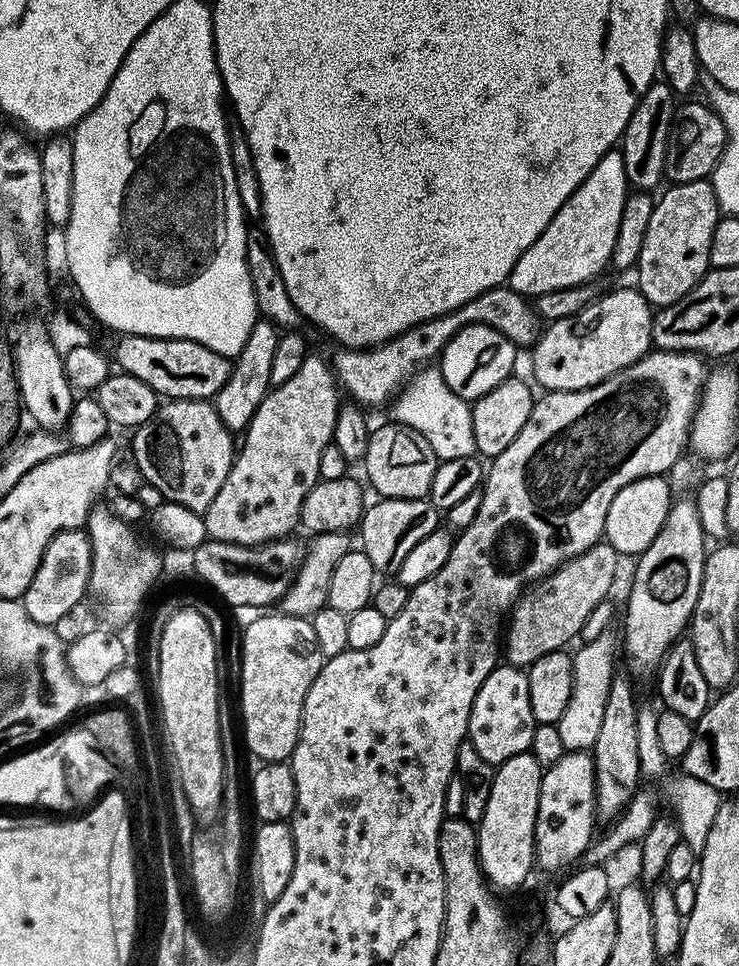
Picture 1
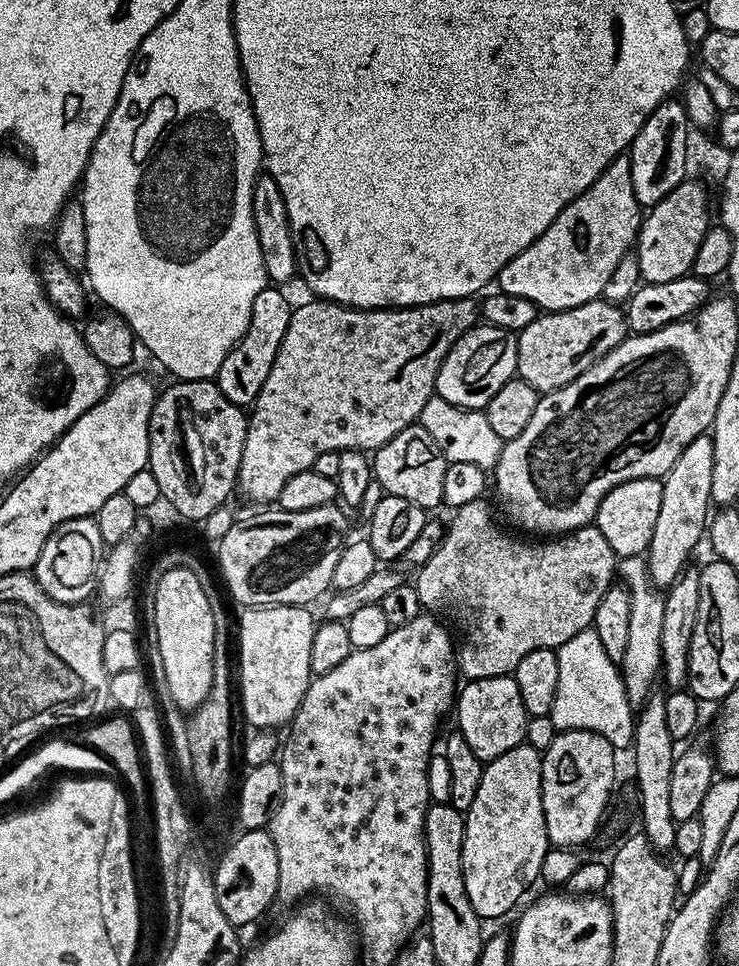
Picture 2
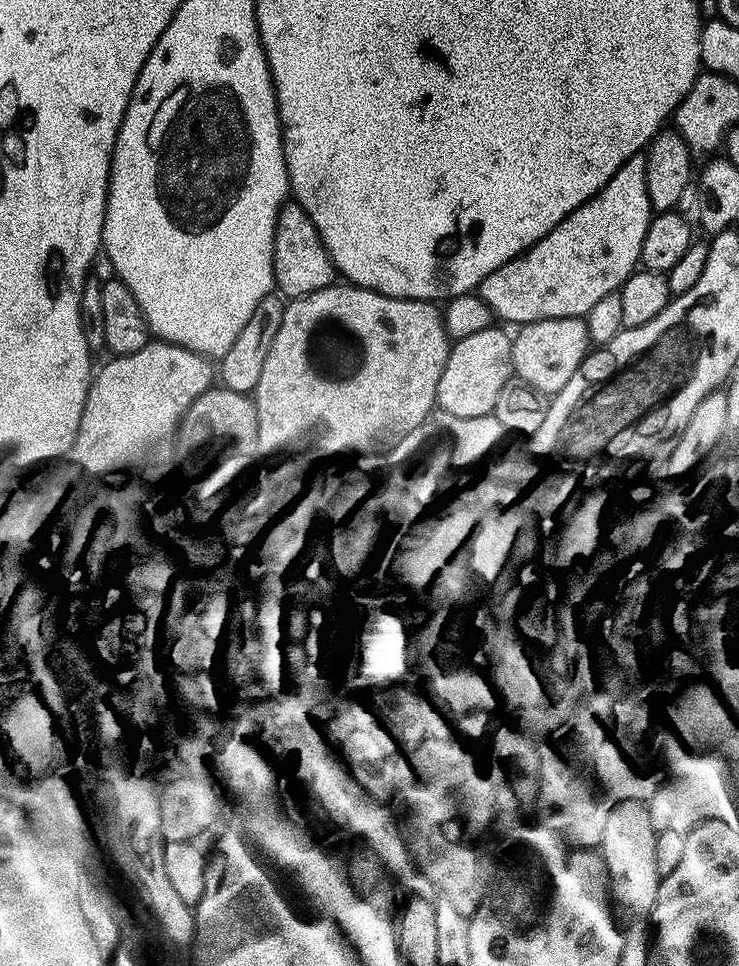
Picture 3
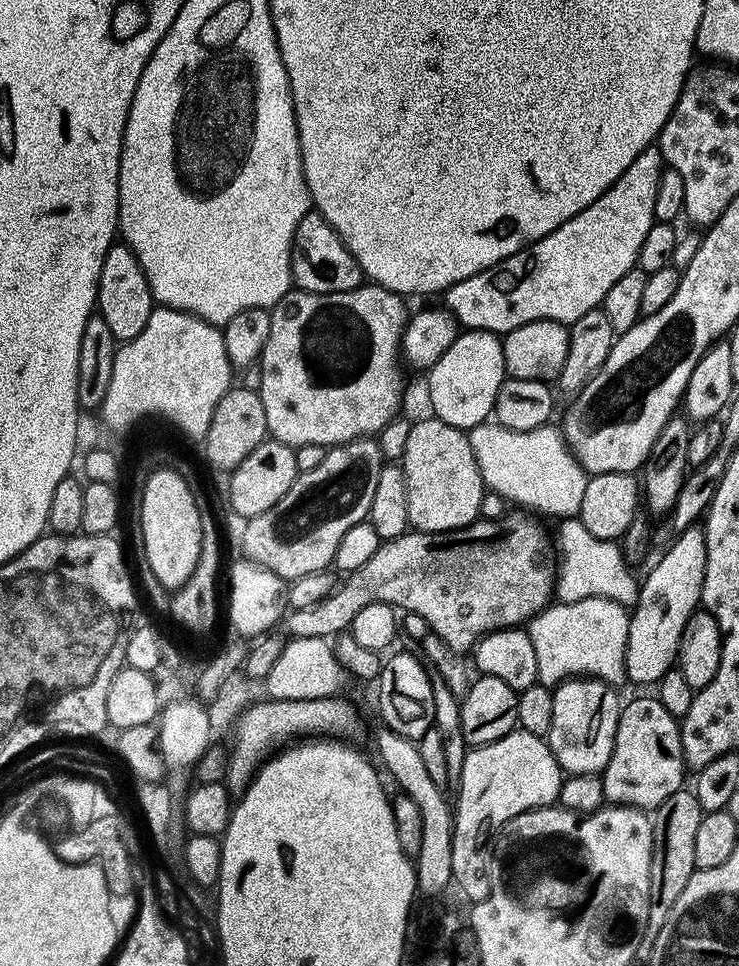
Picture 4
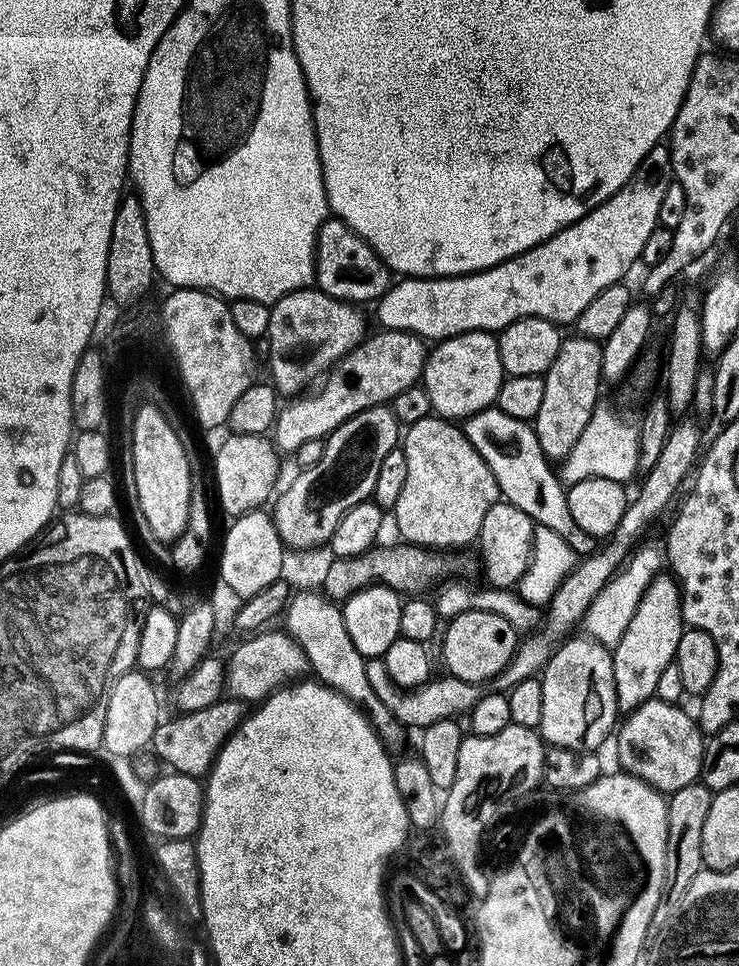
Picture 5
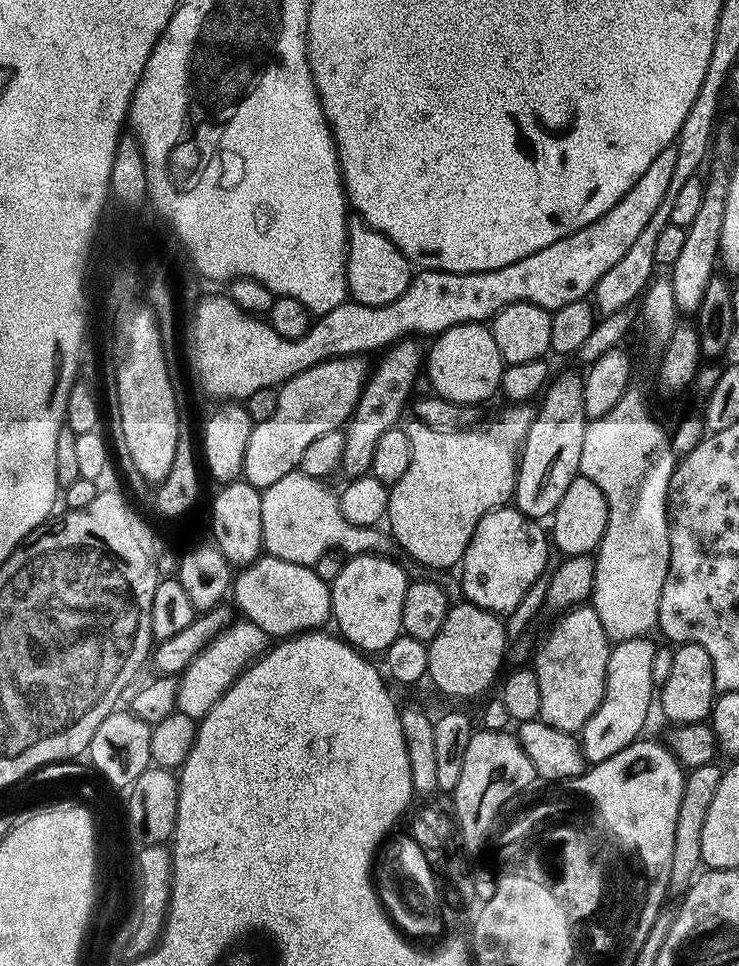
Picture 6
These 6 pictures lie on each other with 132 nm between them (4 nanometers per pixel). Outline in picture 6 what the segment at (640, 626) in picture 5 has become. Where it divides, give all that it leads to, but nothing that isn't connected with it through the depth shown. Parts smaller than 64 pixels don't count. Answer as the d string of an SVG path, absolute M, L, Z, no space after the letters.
M651 639L622 640L611 645L604 683L604 697L594 714L584 724L579 737L580 748L589 765L602 762L630 746L641 735L648 711L654 708L654 685L651 678L657 650Z

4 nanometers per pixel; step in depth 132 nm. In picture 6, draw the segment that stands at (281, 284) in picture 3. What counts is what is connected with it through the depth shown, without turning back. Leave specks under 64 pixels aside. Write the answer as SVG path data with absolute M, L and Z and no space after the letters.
M352 218L348 221L348 257L346 258L346 282L348 283L348 296L357 304L366 306L386 306L394 302L394 298L401 296L406 290L406 286L411 282L414 275L413 265L378 230L370 227L366 221L359 218Z

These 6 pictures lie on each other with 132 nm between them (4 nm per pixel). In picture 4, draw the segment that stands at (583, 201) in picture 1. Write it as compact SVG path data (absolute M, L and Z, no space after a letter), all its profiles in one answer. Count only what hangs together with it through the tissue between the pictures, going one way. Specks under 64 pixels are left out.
M656 146L642 150L634 162L617 178L606 191L586 210L574 214L570 222L562 222L558 230L538 238L538 242L528 244L510 258L498 262L494 268L487 268L442 293L443 307L456 318L464 330L507 334L526 322L535 320L557 320L559 324L570 326L582 314L600 308L610 286L637 267L642 250L642 241L650 234L654 223L654 198L658 194L658 182L664 173L665 163Z

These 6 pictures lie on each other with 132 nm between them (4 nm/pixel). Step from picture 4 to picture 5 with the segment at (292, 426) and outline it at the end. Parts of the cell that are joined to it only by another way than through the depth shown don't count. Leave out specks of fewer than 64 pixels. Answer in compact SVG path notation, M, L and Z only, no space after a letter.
M315 286L286 294L271 305L271 309L266 337L268 364L272 367L270 380L284 398L295 397L313 382L319 381L332 365L357 348L369 331L360 313L363 311L357 305L347 304L345 300L332 300Z

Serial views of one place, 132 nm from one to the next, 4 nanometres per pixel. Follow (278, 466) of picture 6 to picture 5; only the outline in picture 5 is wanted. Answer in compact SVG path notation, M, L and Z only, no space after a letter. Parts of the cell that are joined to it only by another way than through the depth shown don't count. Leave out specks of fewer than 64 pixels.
M376 330L376 333L374 332L357 348L347 352L338 363L332 365L315 387L289 399L277 412L276 422L272 426L270 436L281 453L294 454L298 446L302 446L302 442L324 440L341 422L348 420L354 414L372 408L375 404L388 404L402 391L421 383L424 364L428 361L429 354L425 341L419 336L398 330Z

